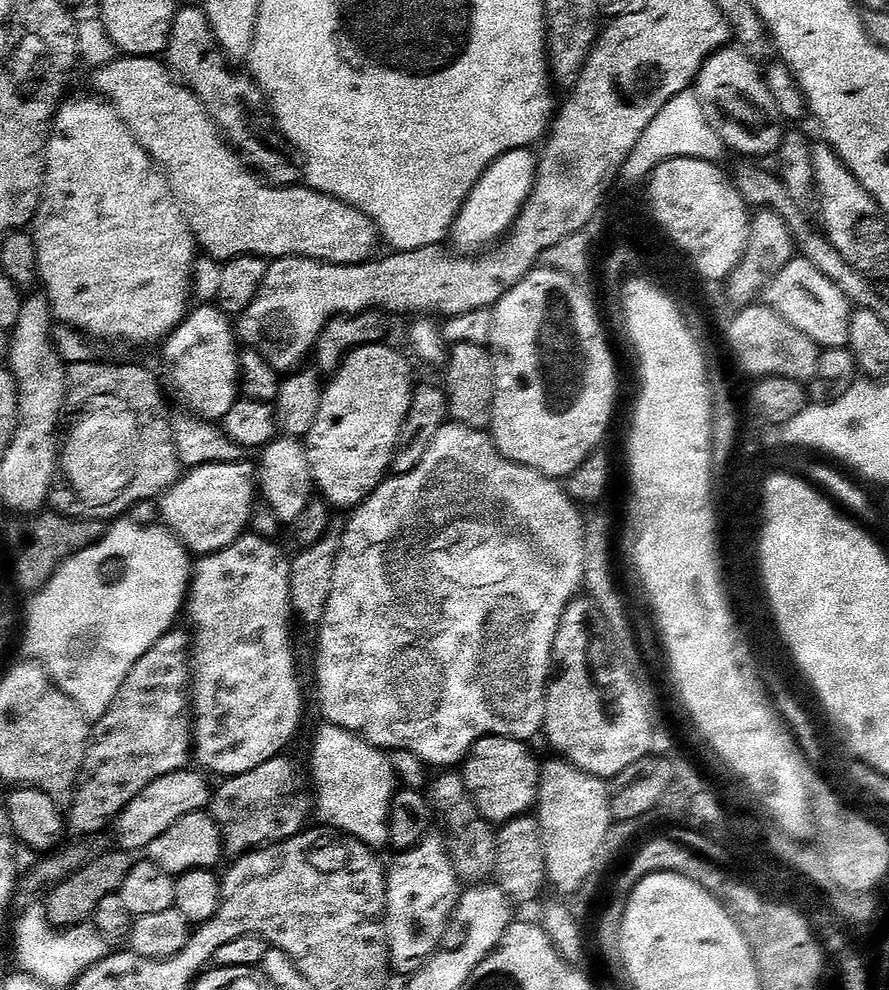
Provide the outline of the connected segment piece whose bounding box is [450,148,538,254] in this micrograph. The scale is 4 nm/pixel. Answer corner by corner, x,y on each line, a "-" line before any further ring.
519,148
498,157
484,171
452,225
450,240
456,243
454,248
457,253
480,254
499,245
507,237
535,190
537,167
537,153
532,148

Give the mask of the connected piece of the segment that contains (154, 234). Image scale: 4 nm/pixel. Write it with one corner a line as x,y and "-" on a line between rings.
92,96
86,97
85,100
65,99
52,122
48,149
44,155
44,197
40,199
40,209
37,210
34,221
34,239
40,267
39,279
42,281
42,288
44,284
43,291
48,297
48,303
52,305
52,315
61,325
74,328
77,332
85,333
100,342
121,340
124,344
159,345
188,317
190,305
193,303
192,263
196,260
198,245
192,229
188,226
188,220
184,217
184,211
176,203
176,196
172,193
167,176
150,153
136,141
116,107
103,98

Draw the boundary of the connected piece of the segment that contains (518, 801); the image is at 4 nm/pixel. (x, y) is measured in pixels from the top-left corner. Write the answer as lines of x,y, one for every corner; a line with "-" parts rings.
484,736
472,747
468,759
462,765
462,775
478,810
493,825
505,824
515,816
522,816
533,811
540,794
540,764
532,757
529,745
523,740
511,740
508,736

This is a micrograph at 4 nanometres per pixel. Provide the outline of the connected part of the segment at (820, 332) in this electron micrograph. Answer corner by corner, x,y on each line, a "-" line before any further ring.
803,258
792,259
765,286
762,300
767,307
786,318
790,326
802,330
802,334
806,334
806,338
810,338
821,349
848,347
853,305
846,294
842,294
842,290
838,290
838,286
834,286
834,282
830,282
830,278
826,278
826,274
822,274
822,270
818,270
818,266
810,261

